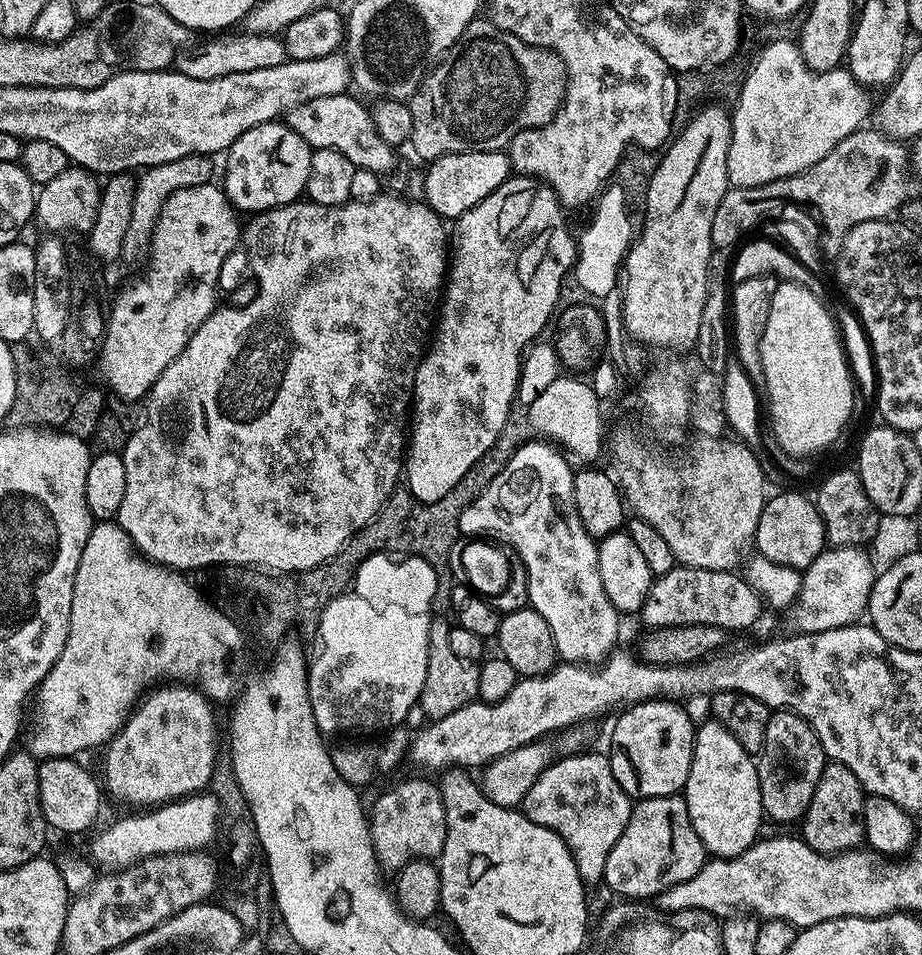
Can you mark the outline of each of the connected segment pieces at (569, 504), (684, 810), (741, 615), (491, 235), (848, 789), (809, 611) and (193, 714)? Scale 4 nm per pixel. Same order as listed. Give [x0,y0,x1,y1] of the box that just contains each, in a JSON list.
[[460,443,622,666],[603,795,706,902],[642,566,762,633],[406,174,577,504],[799,762,866,852],[787,547,878,634],[106,687,216,806]]

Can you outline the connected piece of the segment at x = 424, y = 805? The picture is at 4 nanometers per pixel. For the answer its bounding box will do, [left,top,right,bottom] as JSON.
[370,780,446,870]

